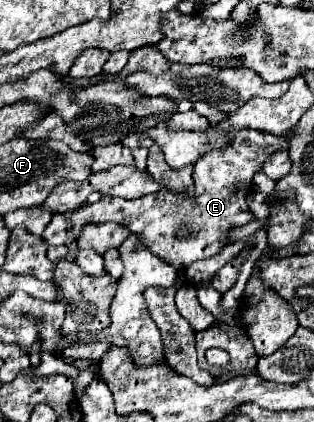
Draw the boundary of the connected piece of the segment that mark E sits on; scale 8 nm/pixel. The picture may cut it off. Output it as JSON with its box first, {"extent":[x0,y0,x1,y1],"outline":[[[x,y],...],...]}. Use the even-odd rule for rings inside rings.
{"extent":[70,130,290,266],"outline":[[[238,130],[234,134],[232,144],[226,150],[212,150],[204,154],[194,166],[194,186],[196,196],[174,194],[174,192],[158,192],[148,194],[136,200],[124,198],[100,198],[92,206],[84,206],[82,210],[70,214],[72,224],[72,240],[78,238],[82,226],[86,222],[118,222],[130,228],[132,234],[138,234],[140,240],[152,248],[162,260],[172,266],[190,266],[200,258],[210,258],[224,248],[226,230],[232,226],[242,226],[252,220],[252,212],[246,204],[248,194],[254,184],[252,178],[262,170],[262,164],[276,150],[286,150],[290,144],[288,136],[274,136],[258,130]],[[186,228],[190,234],[186,238],[178,238],[178,230]]]}

